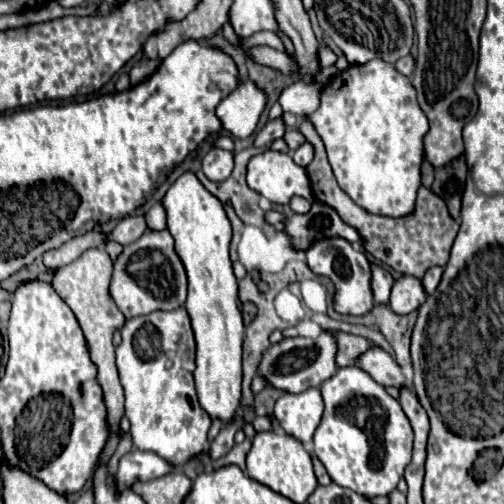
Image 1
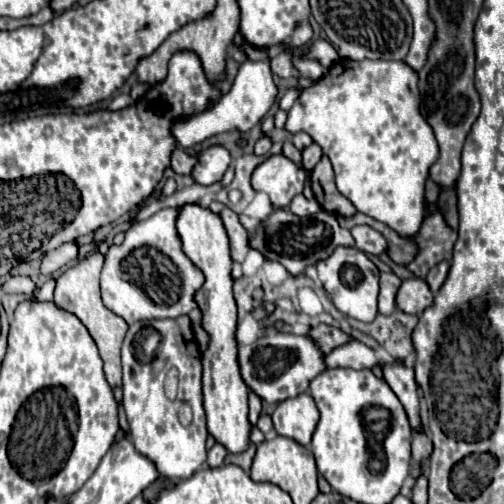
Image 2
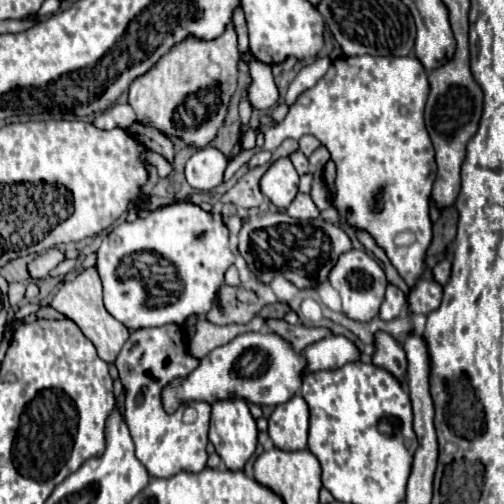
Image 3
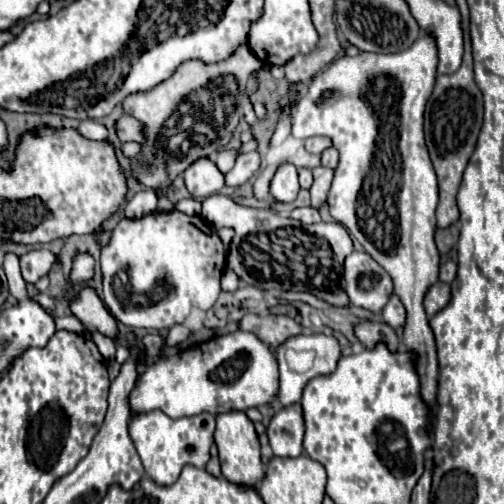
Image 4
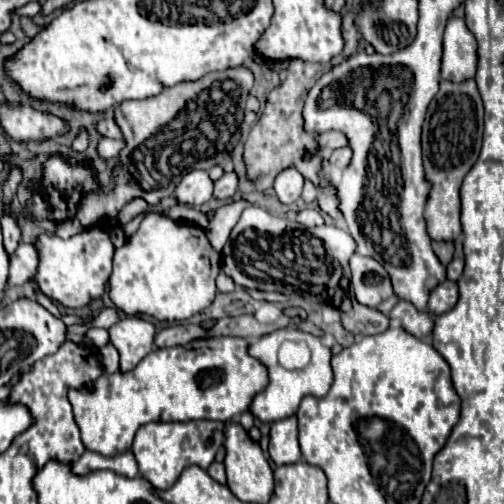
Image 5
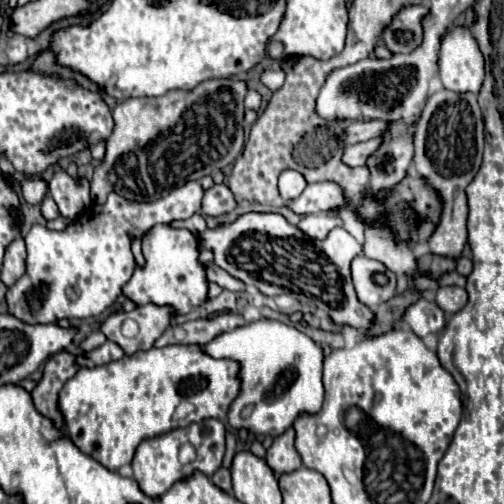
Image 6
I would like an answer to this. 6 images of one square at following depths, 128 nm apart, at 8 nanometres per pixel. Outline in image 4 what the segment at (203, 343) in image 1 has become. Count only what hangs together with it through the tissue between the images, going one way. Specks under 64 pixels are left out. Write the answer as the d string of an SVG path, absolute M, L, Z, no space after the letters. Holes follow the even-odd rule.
M244 412L218 414L216 416L214 442L218 446L218 454L220 454L220 464L222 464L224 478L228 478L234 484L242 484L242 486L256 486L262 480L264 468L262 468L262 462L260 462L258 434L254 430L252 420Z

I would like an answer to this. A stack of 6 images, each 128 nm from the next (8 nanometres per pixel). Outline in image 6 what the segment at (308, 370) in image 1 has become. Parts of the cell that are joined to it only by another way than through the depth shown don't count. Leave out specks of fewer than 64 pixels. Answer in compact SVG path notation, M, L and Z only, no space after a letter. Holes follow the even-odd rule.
M164 346L152 348L148 352L138 352L134 356L124 356L122 360L98 366L80 368L74 378L70 378L60 392L60 410L64 412L66 428L70 440L88 456L104 464L108 470L118 470L132 462L136 446L144 438L152 438L174 428L184 428L192 422L206 418L224 420L228 416L230 404L240 394L240 364L236 360L216 360L204 352L202 346ZM190 404L190 412L176 418L176 410Z

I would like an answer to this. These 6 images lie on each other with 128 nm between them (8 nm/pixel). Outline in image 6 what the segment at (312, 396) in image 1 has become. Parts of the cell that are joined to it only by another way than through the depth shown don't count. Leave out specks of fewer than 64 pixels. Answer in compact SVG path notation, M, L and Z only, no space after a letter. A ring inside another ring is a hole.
M288 428L286 432L282 432L280 436L274 438L274 444L268 448L266 454L266 462L268 466L276 472L276 474L284 474L284 472L294 472L298 468L302 468L302 460L300 454L294 446L294 428Z

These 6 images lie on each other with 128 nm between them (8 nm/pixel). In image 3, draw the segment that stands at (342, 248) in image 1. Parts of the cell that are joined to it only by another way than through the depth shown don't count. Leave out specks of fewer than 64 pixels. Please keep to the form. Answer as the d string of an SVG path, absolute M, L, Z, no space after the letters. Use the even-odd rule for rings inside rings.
M350 250L340 254L336 266L328 274L330 284L340 292L342 296L342 312L358 322L370 322L372 318L378 316L378 308L384 300L384 290L386 290L386 274L382 266L376 262L374 256L370 256L364 250Z

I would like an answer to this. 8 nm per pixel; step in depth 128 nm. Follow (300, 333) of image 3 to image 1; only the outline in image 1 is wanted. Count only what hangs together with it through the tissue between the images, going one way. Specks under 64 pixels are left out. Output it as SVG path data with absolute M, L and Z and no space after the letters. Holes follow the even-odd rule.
M334 332L338 336L338 356L336 356L336 364L340 368L344 366L356 366L358 358L368 352L370 348L374 348L372 342L368 342L362 336L354 336L354 334L346 334L346 332Z

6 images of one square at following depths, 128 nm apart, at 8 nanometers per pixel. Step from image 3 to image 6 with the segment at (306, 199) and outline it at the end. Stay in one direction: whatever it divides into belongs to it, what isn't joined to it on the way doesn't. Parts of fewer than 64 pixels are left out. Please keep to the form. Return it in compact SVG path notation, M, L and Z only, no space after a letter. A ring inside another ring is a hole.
M308 214L308 216L302 216L298 222L298 228L316 240L322 240L324 236L328 236L328 232L334 226L340 226L340 220L330 218L326 214Z

